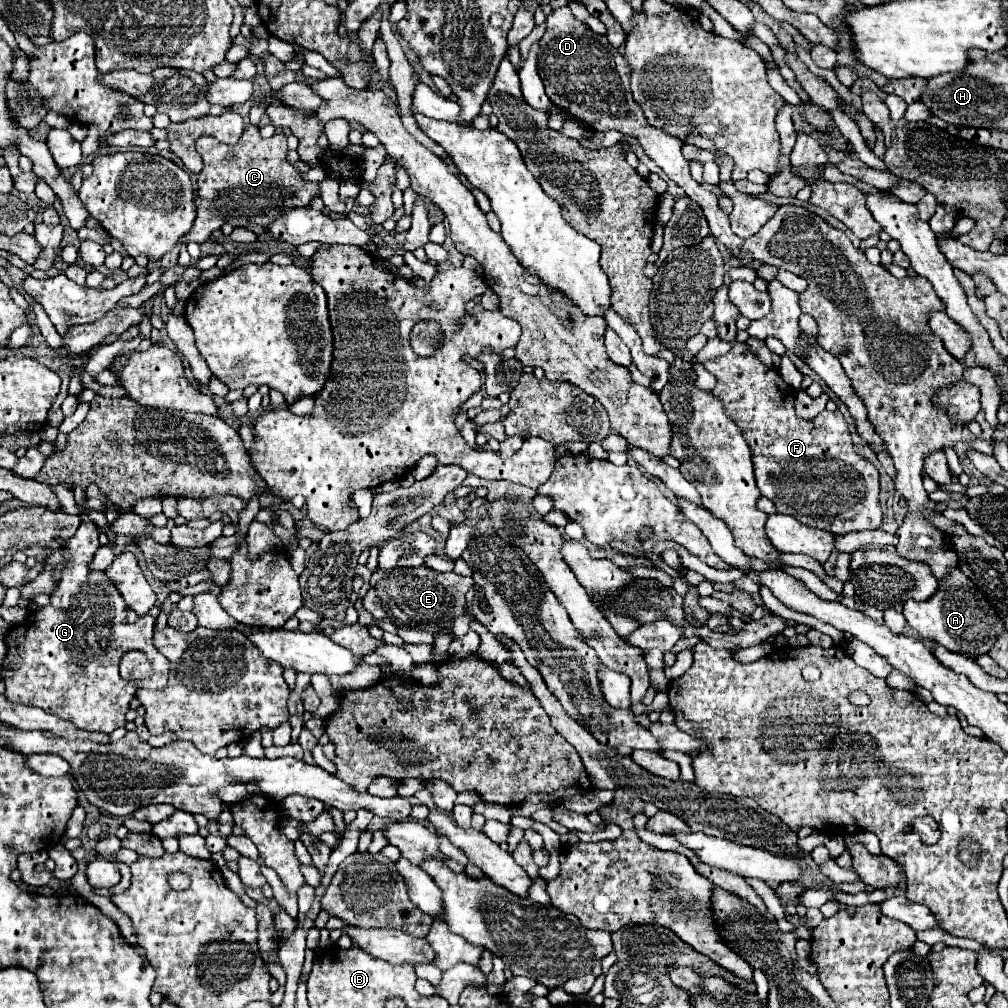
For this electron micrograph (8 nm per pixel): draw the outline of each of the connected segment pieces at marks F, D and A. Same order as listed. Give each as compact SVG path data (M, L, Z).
M735 344L727 354L703 362L703 366L717 378L717 386L711 390L727 410L727 416L739 424L745 442L751 448L751 460L755 468L755 480L763 496L775 502L781 514L795 516L801 524L827 530L831 534L847 534L853 530L875 530L881 526L879 508L879 472L877 468L855 454L851 434L841 412L821 412L815 420L801 420L795 416L793 400L795 390L783 382L777 370L763 366L759 358L751 354L747 344Z
M563 6L559 10L553 10L545 20L545 36L539 42L539 76L545 84L547 96L555 106L565 110L571 118L583 122L587 128L597 132L617 130L625 136L633 136L639 140L643 152L677 184L685 190L685 194L699 204L703 210L711 234L723 242L735 258L741 258L745 262L751 262L753 258L749 254L743 254L739 246L743 240L731 232L729 216L717 206L717 196L703 188L703 184L697 184L689 174L689 162L681 154L683 142L663 134L663 130L653 128L647 124L641 106L633 100L629 90L629 76L631 68L625 60L625 56L619 54L617 48L613 48L607 40L607 36L599 36L591 32L581 20L577 20L569 6Z
M953 568L943 580L939 580L939 588L929 600L907 600L903 606L903 616L907 624L915 628L923 638L933 640L951 652L967 654L973 658L987 654L991 644L995 644L995 640L1005 632L1005 624L995 608L991 608L987 598L959 568Z

